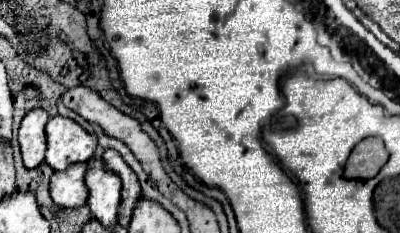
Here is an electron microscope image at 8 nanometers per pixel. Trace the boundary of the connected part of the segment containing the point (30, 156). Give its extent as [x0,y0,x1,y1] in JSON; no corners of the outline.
[18,109,48,169]

